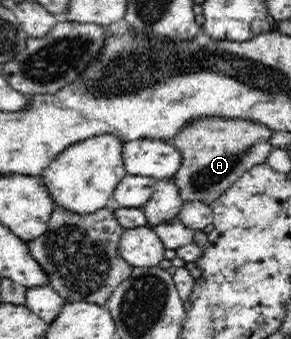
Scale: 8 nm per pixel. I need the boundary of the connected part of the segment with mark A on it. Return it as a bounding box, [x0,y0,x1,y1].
[171,116,275,203]

